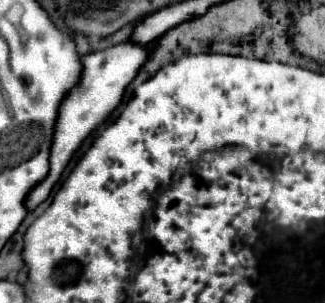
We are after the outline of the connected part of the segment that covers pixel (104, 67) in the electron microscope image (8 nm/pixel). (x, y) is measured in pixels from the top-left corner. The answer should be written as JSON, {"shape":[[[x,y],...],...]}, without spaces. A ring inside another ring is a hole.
{"shape":[[[123,42],[113,48],[95,50],[95,52],[81,56],[81,66],[83,66],[81,78],[79,78],[77,86],[65,94],[65,98],[61,100],[61,106],[57,110],[51,154],[49,154],[49,174],[37,186],[33,186],[25,198],[29,212],[35,210],[43,200],[47,200],[47,196],[51,194],[51,188],[61,178],[61,172],[69,164],[71,156],[79,150],[83,140],[119,106],[125,86],[135,78],[143,60],[147,60],[147,52],[151,52],[151,44],[139,46],[133,42]]]}

